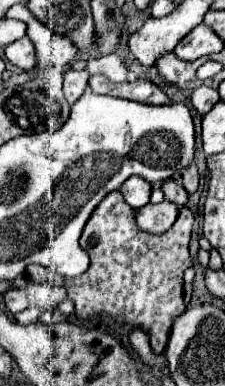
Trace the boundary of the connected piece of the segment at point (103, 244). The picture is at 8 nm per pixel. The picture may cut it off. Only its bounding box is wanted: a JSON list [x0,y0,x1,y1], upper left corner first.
[64,191,194,353]

